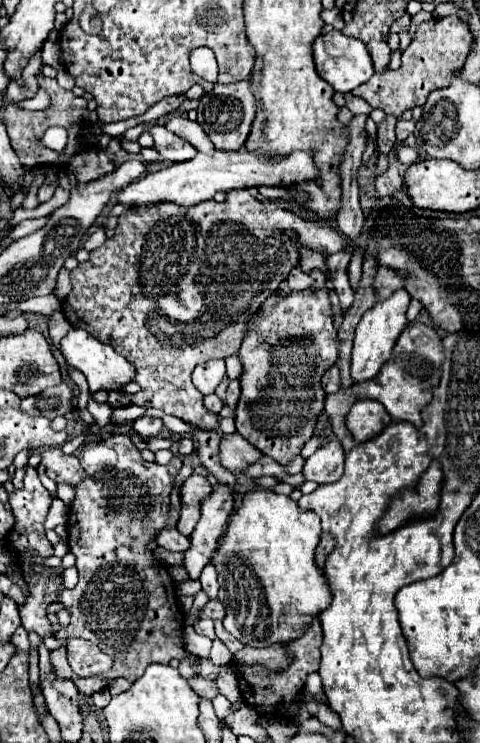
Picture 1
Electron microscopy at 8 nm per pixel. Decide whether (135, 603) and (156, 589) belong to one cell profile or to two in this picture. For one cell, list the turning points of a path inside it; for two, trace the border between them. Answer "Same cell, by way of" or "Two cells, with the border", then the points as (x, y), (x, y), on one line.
Same cell, by way of (147, 595)

